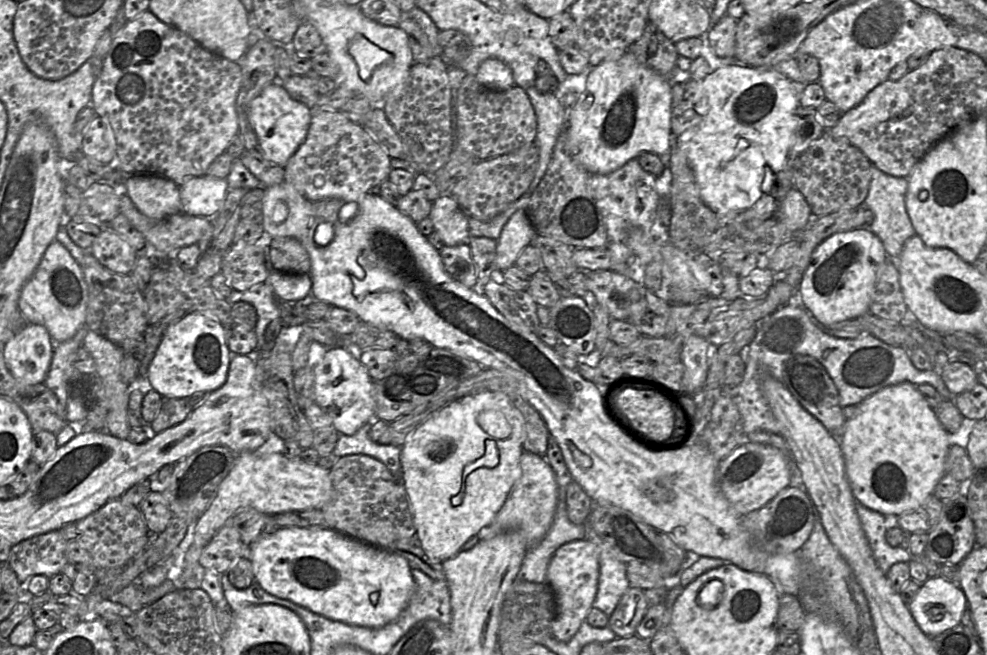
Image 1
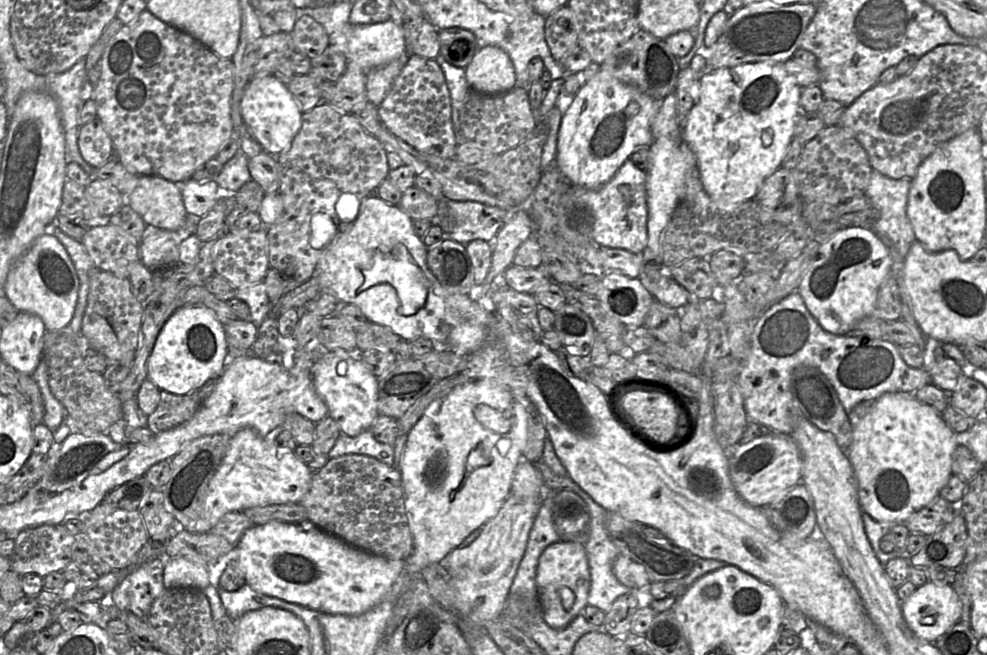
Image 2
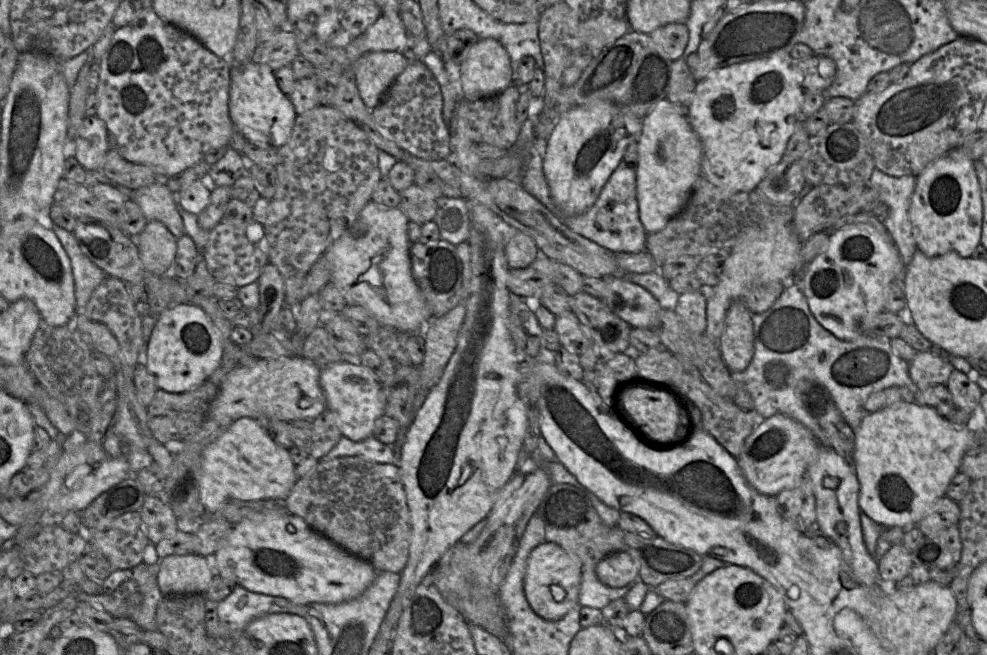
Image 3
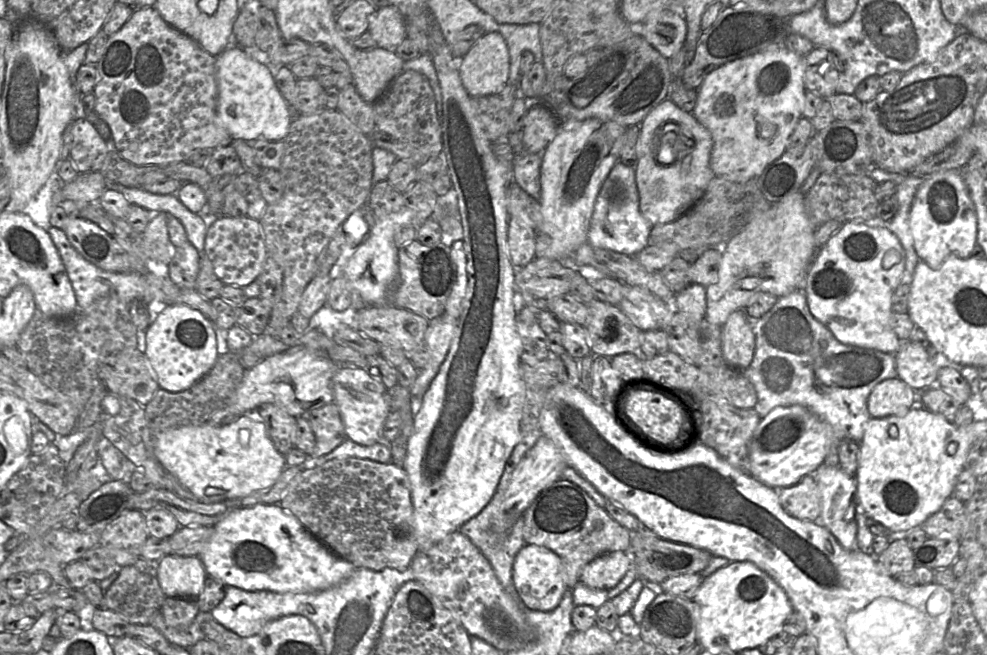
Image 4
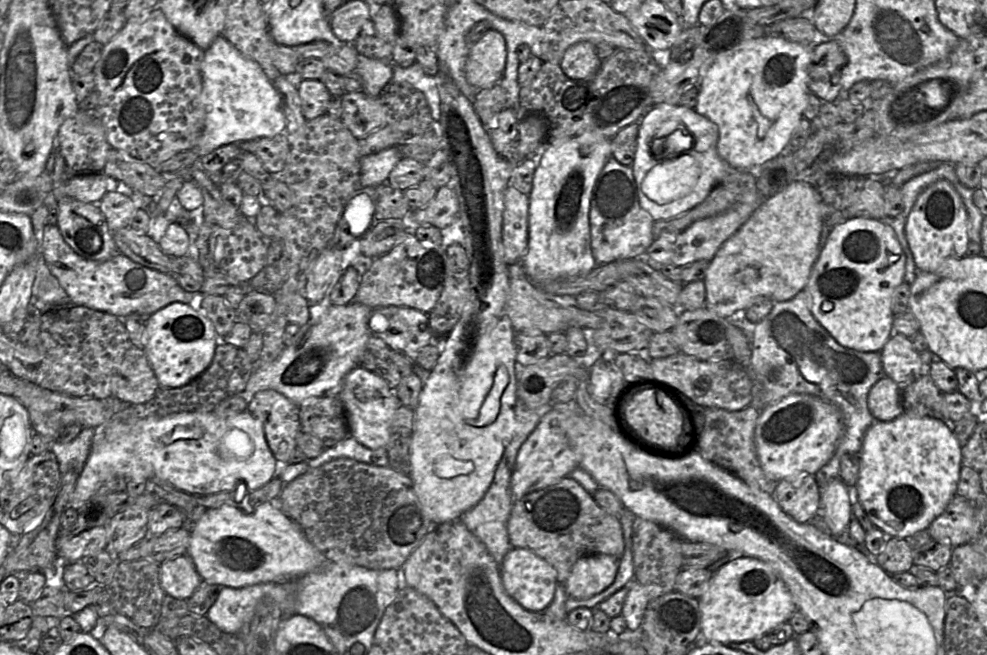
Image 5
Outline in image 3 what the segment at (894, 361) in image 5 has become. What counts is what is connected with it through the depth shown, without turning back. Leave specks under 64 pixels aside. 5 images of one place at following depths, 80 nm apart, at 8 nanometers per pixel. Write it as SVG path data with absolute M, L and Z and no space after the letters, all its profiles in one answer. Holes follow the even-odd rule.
M930 351L917 352L908 362L909 376L915 389L946 385L953 370L954 367L945 357L935 356Z

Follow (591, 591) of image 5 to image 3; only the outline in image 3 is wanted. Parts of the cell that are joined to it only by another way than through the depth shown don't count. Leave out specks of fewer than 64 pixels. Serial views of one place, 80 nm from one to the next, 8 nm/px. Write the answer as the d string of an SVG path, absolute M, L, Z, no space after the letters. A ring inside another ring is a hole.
M626 551L613 552L595 567L597 578L611 588L624 587L639 580L636 562Z

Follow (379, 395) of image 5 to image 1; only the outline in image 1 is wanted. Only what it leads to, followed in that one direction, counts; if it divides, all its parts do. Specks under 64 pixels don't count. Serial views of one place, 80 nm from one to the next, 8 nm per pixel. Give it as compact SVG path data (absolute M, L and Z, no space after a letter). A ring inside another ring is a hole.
M342 346L328 348L324 357L313 366L315 402L332 418L339 434L354 435L375 418L374 380L367 369Z

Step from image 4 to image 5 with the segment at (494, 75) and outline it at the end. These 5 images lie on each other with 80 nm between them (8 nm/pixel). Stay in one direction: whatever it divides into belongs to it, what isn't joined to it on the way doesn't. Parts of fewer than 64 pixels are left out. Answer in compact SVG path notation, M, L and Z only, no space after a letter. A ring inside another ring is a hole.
M489 29L470 45L465 65L468 83L477 90L491 88L501 79L506 64L506 44L503 35Z

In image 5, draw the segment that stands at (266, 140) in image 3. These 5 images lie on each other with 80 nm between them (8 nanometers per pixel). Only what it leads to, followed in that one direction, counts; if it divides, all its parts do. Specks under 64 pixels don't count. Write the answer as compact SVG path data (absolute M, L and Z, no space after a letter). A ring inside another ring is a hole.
M222 35L204 51L201 63L205 127L191 151L200 158L220 146L283 134L286 118L281 97L260 65L244 56Z

